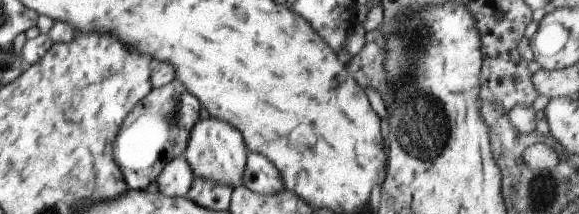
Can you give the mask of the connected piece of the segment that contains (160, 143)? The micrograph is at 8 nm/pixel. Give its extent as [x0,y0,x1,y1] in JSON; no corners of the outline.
[112,79,200,191]

